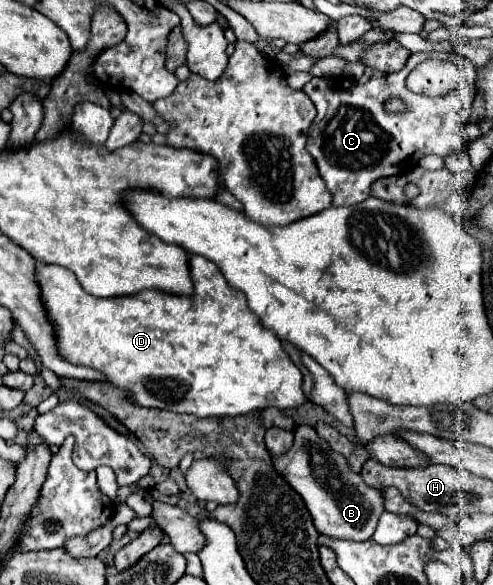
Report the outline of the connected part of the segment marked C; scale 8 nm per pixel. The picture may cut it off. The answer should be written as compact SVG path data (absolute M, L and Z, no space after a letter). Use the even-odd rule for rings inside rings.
M414 53L402 71L372 77L364 85L350 77L310 79L302 91L314 101L318 115L310 125L306 151L314 157L318 171L334 197L334 205L342 207L364 201L370 197L370 185L376 179L402 175L412 167L412 161L418 163L424 155L434 153L446 157L464 147L466 143L462 139L462 131L468 123L472 101L476 97L475 82L475 66L456 53ZM426 59L450 61L456 63L456 67L460 65L464 85L442 97L424 97L408 91L404 85L408 73ZM390 97L400 97L406 109L402 113L388 113L384 105Z

